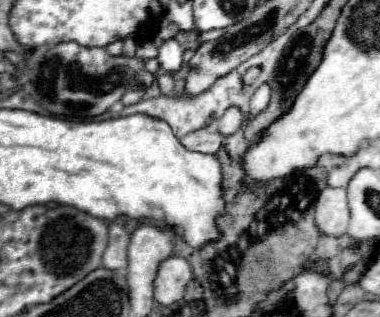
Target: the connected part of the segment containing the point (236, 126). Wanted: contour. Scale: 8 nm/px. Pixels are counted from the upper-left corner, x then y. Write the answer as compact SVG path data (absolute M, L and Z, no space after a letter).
M230 106L230 108L224 112L224 116L216 122L216 130L218 130L220 134L224 134L224 136L230 136L230 134L234 134L236 130L240 130L242 122L244 122L242 110L240 110L238 106Z

